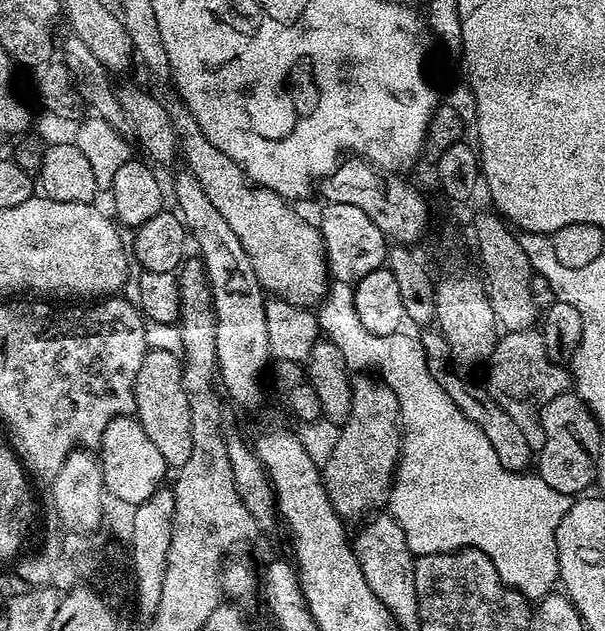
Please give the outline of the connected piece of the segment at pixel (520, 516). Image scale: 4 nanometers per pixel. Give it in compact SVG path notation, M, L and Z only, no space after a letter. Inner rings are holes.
M332 282L317 307L319 328L345 357L348 368L355 373L374 373L399 399L401 416L401 446L399 463L395 466L395 482L391 484L389 513L405 531L411 554L416 557L438 555L446 557L451 551L474 549L489 557L508 587L514 587L529 601L539 601L550 595L559 583L557 561L557 529L570 509L570 495L549 489L537 473L510 471L497 461L493 445L489 445L485 433L449 401L449 393L437 385L429 373L425 349L413 334L378 335L369 333L357 317L355 288L349 283Z

